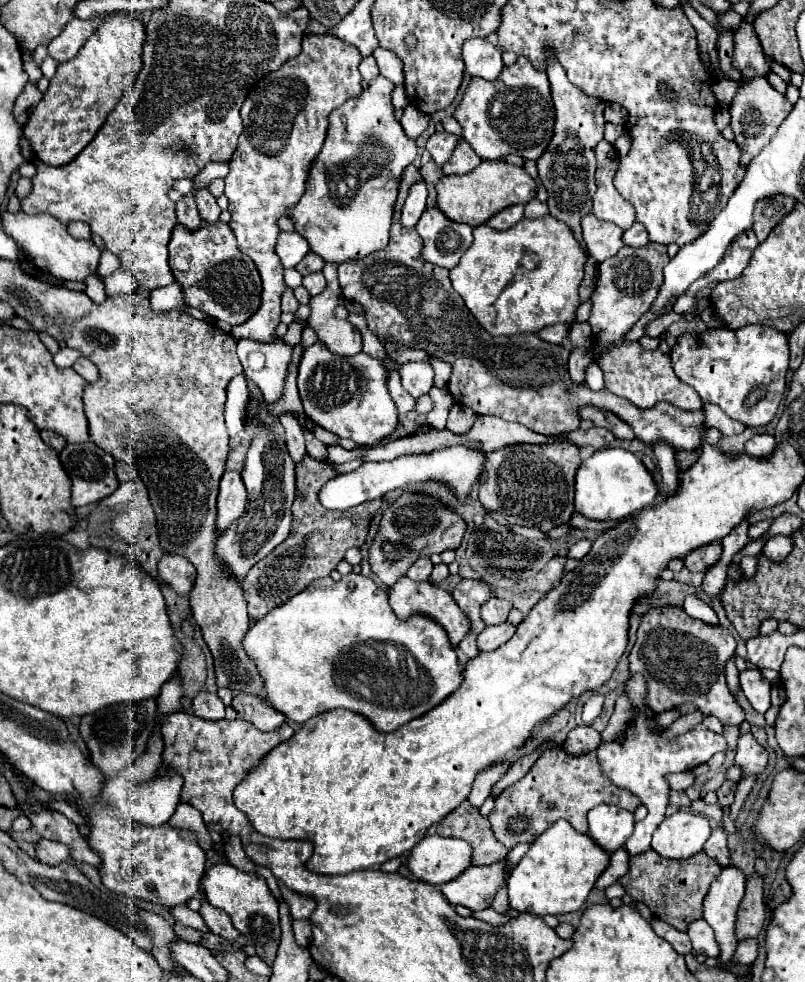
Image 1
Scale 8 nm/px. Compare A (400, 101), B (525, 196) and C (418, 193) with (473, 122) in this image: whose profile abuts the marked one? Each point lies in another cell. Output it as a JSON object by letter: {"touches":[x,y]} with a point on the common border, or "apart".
{"A":"apart","B":{"touches":[493,160]},"C":"apart"}

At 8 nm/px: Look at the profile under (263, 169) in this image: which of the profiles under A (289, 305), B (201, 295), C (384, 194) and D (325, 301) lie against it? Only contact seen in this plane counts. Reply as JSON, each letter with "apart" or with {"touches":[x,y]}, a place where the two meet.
{"A":{"touches":[280,300]},"B":{"touches":[257,271]},"C":{"touches":[320,149]},"D":"apart"}

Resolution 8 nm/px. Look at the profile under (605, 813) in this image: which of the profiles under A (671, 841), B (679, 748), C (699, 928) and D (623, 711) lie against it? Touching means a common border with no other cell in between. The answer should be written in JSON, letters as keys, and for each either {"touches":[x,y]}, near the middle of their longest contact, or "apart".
{"A":"apart","B":{"touches":[630,835]},"C":"apart","D":"apart"}

